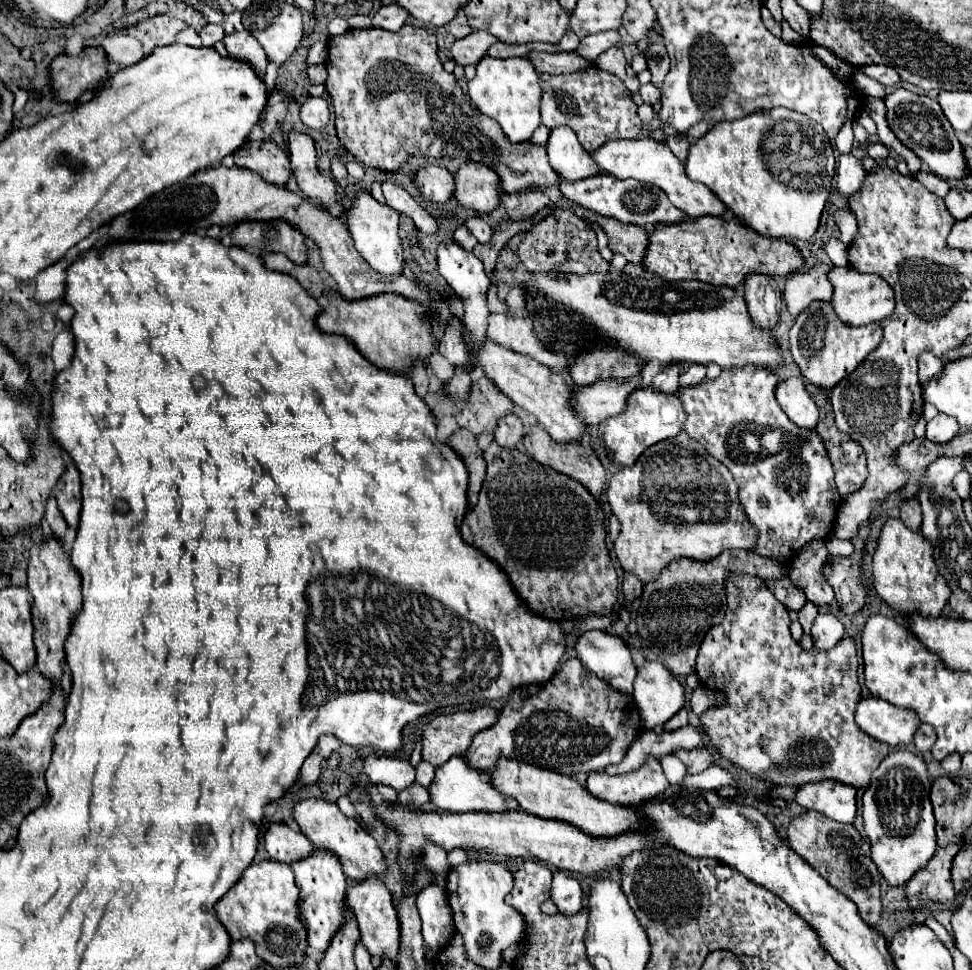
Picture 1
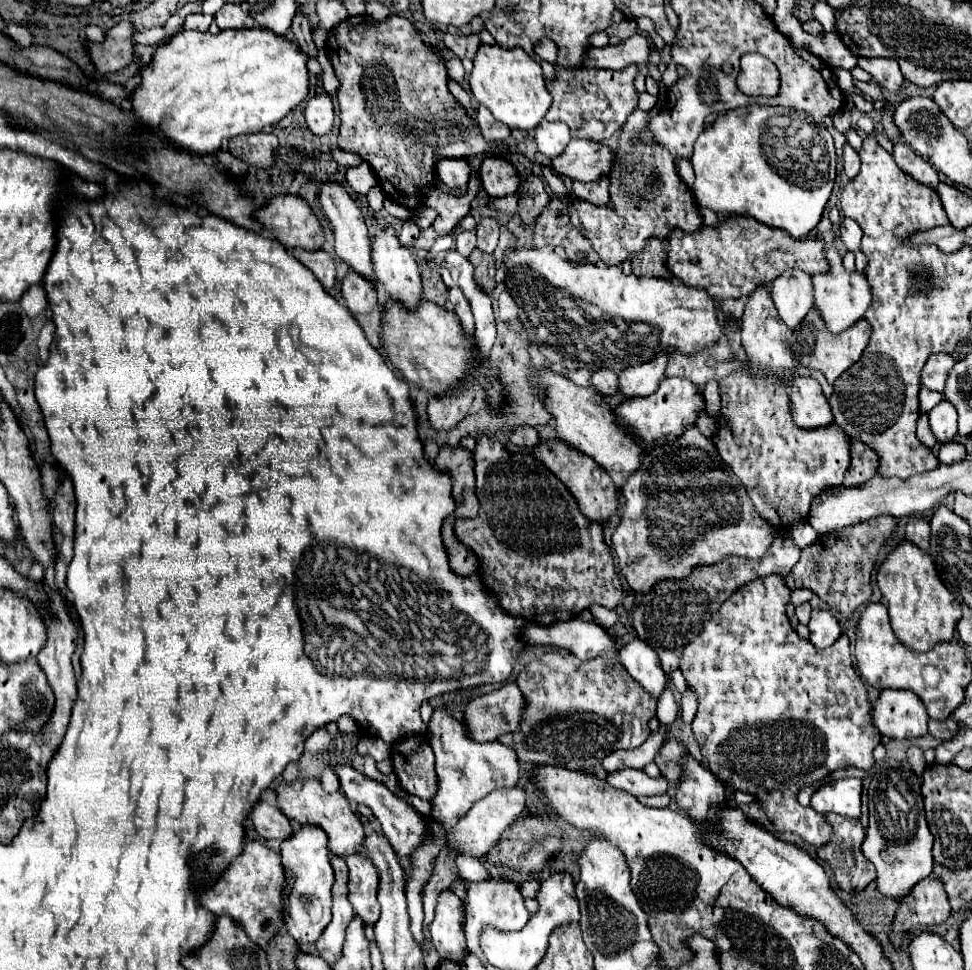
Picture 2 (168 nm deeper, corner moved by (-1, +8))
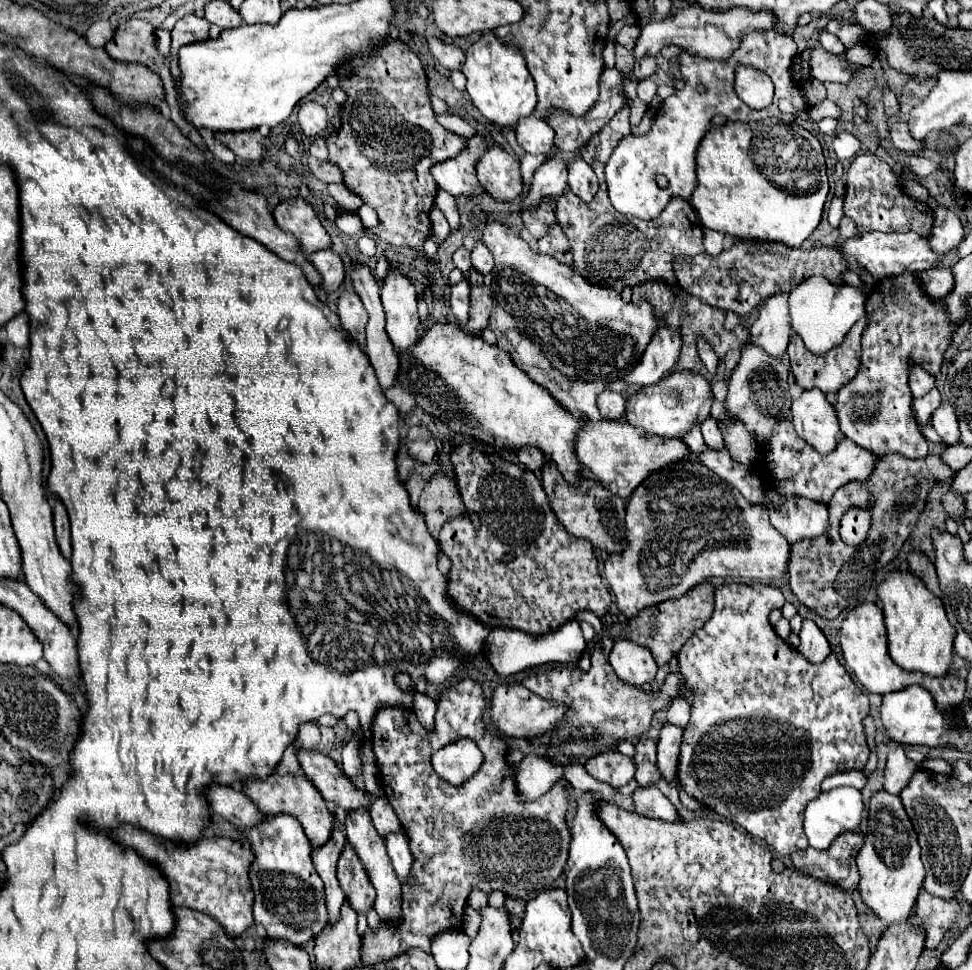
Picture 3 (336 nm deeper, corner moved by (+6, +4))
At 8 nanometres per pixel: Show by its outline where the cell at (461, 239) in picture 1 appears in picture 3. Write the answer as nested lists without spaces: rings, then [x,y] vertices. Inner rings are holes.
[[[462,246],[462,248],[458,248],[458,250],[454,252],[452,260],[454,260],[456,268],[458,268],[458,270],[462,270],[464,274],[472,268],[472,264],[470,264],[470,250],[466,250],[464,246]]]

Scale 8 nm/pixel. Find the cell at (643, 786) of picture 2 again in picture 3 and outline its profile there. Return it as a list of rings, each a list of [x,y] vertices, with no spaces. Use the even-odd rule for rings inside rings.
[[[640,786],[632,792],[632,800],[636,806],[636,812],[648,818],[660,818],[666,822],[680,820],[676,808],[670,804],[670,800],[660,792],[658,786]]]

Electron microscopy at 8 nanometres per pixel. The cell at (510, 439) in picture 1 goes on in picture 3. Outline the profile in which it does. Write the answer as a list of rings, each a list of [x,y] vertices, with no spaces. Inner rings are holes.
[[[534,446],[534,448],[520,448],[518,450],[518,460],[520,464],[526,468],[526,470],[532,470],[532,472],[538,472],[544,464],[544,454]]]

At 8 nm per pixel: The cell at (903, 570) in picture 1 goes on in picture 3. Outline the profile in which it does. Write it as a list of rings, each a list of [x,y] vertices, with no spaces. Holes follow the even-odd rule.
[[[892,570],[876,592],[884,612],[888,652],[892,660],[904,670],[916,670],[930,676],[946,674],[952,664],[952,644],[956,630],[946,618],[942,600],[938,600],[938,596],[934,596],[928,586],[910,570]]]

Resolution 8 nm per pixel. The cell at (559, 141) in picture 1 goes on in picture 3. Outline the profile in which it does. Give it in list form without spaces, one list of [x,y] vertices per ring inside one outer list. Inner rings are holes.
[[[528,116],[526,120],[518,122],[514,126],[518,144],[528,152],[528,154],[548,154],[554,148],[554,130],[544,122],[538,120],[538,116]]]

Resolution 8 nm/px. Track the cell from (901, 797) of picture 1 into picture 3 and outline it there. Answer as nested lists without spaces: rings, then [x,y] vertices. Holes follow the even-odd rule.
[[[878,790],[872,794],[868,804],[868,832],[866,842],[856,854],[860,870],[860,894],[866,906],[870,906],[878,918],[886,924],[906,920],[916,904],[918,890],[924,880],[924,864],[920,860],[920,848],[912,822],[904,810],[900,796]]]

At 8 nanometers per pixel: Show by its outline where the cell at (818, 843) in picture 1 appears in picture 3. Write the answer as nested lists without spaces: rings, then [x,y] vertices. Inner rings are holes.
[[[842,832],[828,850],[806,848],[804,852],[794,852],[792,862],[798,870],[824,870],[828,880],[844,890],[854,890],[860,884],[858,866],[854,854],[864,844],[864,836],[858,832]]]

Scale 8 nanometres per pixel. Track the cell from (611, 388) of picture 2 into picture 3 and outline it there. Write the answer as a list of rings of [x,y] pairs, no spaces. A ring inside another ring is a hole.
[[[604,390],[602,394],[598,394],[598,410],[604,418],[610,420],[622,420],[622,412],[626,410],[626,400],[620,392],[614,390]]]

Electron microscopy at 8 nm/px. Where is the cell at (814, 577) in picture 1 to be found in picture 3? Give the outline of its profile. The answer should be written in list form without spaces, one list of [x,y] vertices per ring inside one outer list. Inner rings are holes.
[[[794,498],[794,500],[776,500],[770,510],[772,526],[790,542],[804,538],[822,536],[830,526],[830,508],[824,502]]]

